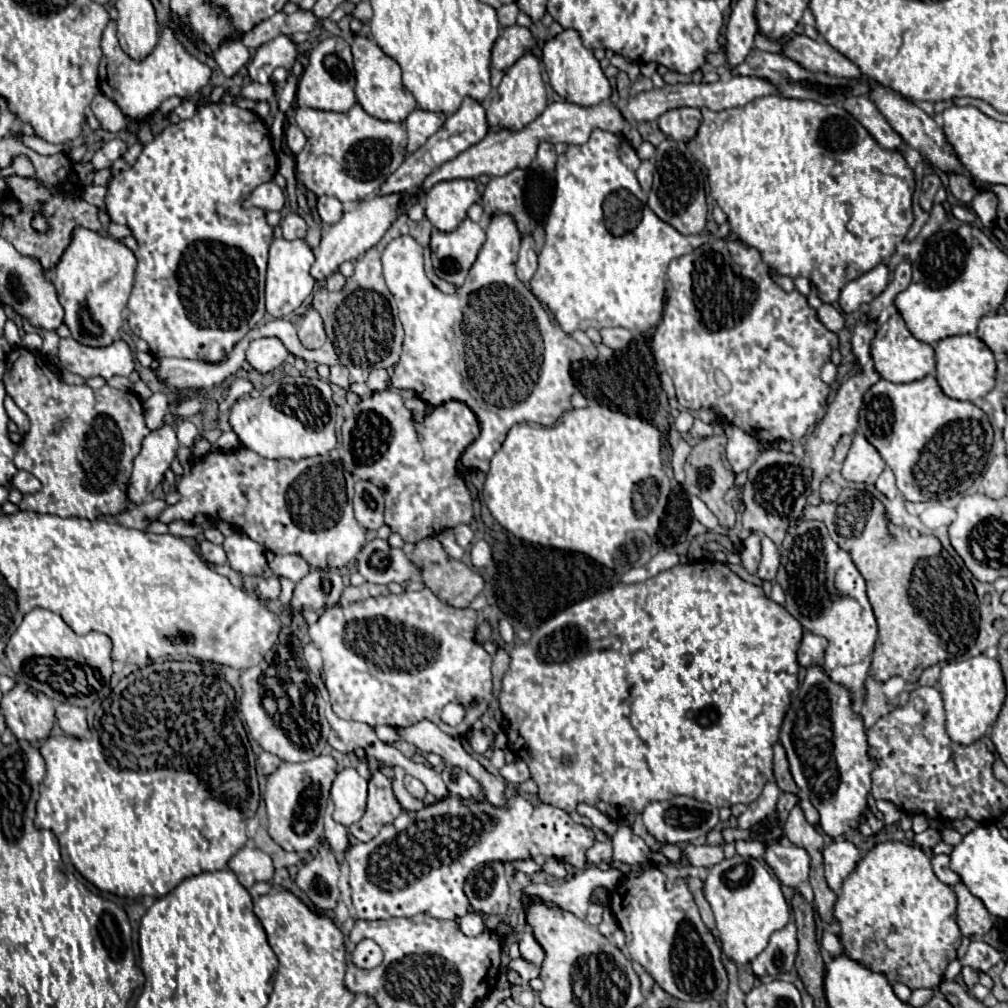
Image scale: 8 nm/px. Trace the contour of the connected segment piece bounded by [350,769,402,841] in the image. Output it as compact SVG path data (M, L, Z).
M372 769L372 779L368 779L368 805L366 805L366 813L362 815L362 819L354 825L350 825L350 833L358 839L358 841L370 841L372 837L378 835L378 831L386 825L392 823L402 811L402 805L398 803L398 799L392 793L390 787L390 779L386 775L382 775L380 769Z

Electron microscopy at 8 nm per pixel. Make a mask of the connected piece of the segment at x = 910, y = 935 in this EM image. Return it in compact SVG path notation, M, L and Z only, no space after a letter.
M898 841L880 843L860 859L856 871L842 885L834 907L834 917L842 927L840 939L844 953L850 959L860 961L872 971L884 973L890 983L900 981L910 989L938 987L948 963L956 959L956 951L962 939L962 933L956 925L954 889L934 875L930 857L920 847L904 845Z

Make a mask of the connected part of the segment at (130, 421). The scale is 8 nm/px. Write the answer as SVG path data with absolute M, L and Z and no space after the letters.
M14 347L6 357L4 385L14 403L28 415L30 431L24 437L24 445L18 449L14 463L40 479L42 489L34 495L24 495L20 501L22 511L52 513L58 517L86 517L98 519L108 515L118 515L128 507L128 479L132 473L132 461L140 451L142 439L150 433L144 423L144 409L140 399L132 393L118 391L110 385L92 389L88 385L68 385L46 367L38 353L24 347Z

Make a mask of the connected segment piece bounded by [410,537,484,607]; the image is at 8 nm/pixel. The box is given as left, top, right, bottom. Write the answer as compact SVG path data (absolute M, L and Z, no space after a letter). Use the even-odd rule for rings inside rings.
M426 537L420 543L416 543L414 553L410 559L422 567L422 581L424 585L442 601L446 601L452 607L468 607L470 601L484 589L484 577L476 571L472 571L466 563L458 559L450 559L450 555L442 549L440 541L436 537Z

